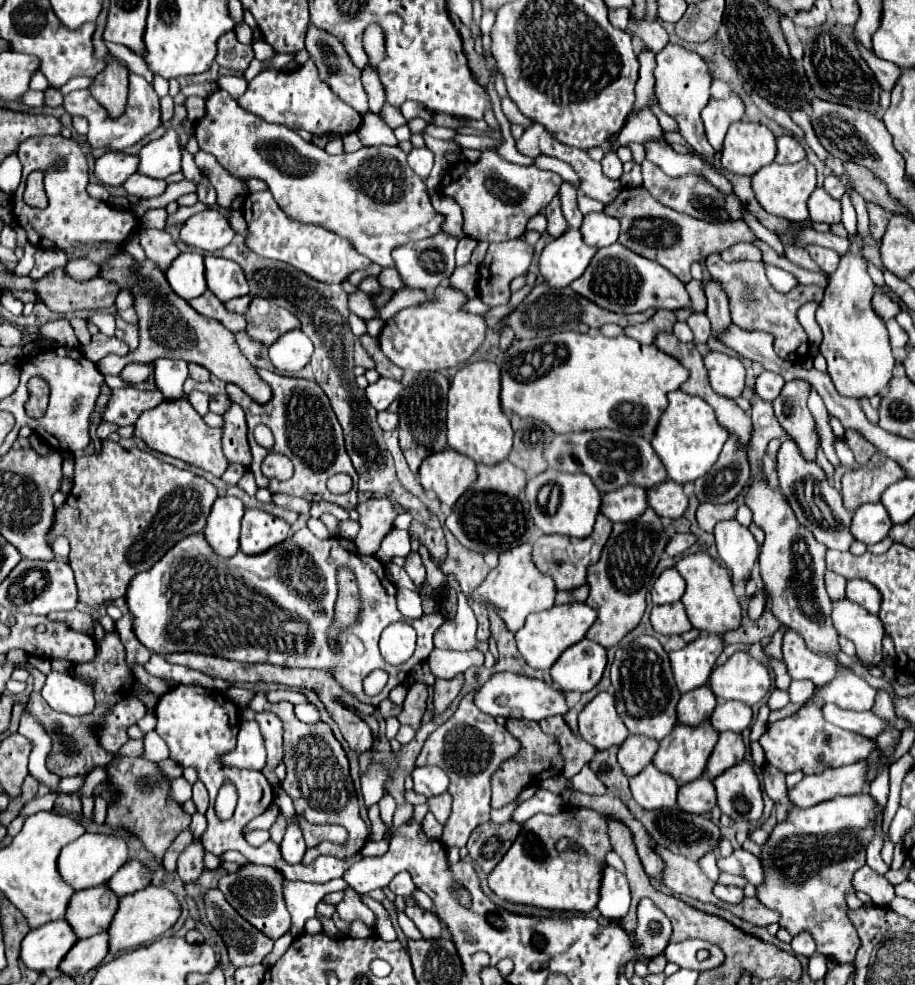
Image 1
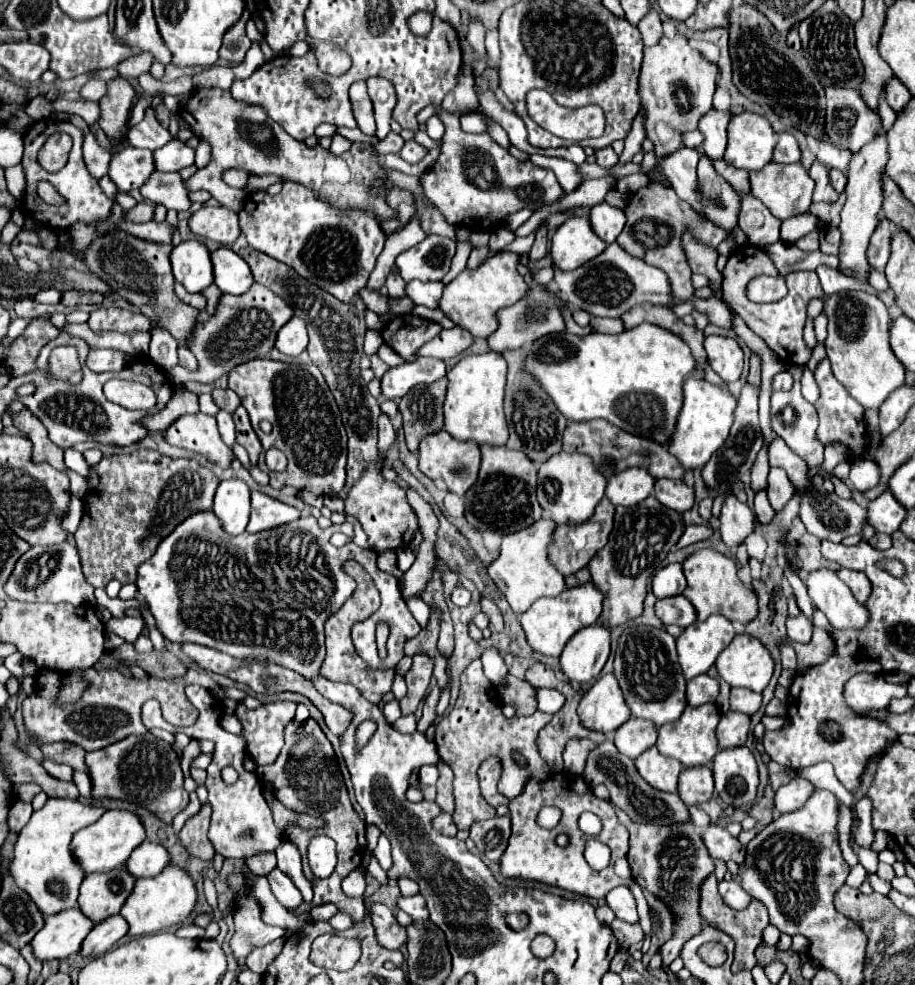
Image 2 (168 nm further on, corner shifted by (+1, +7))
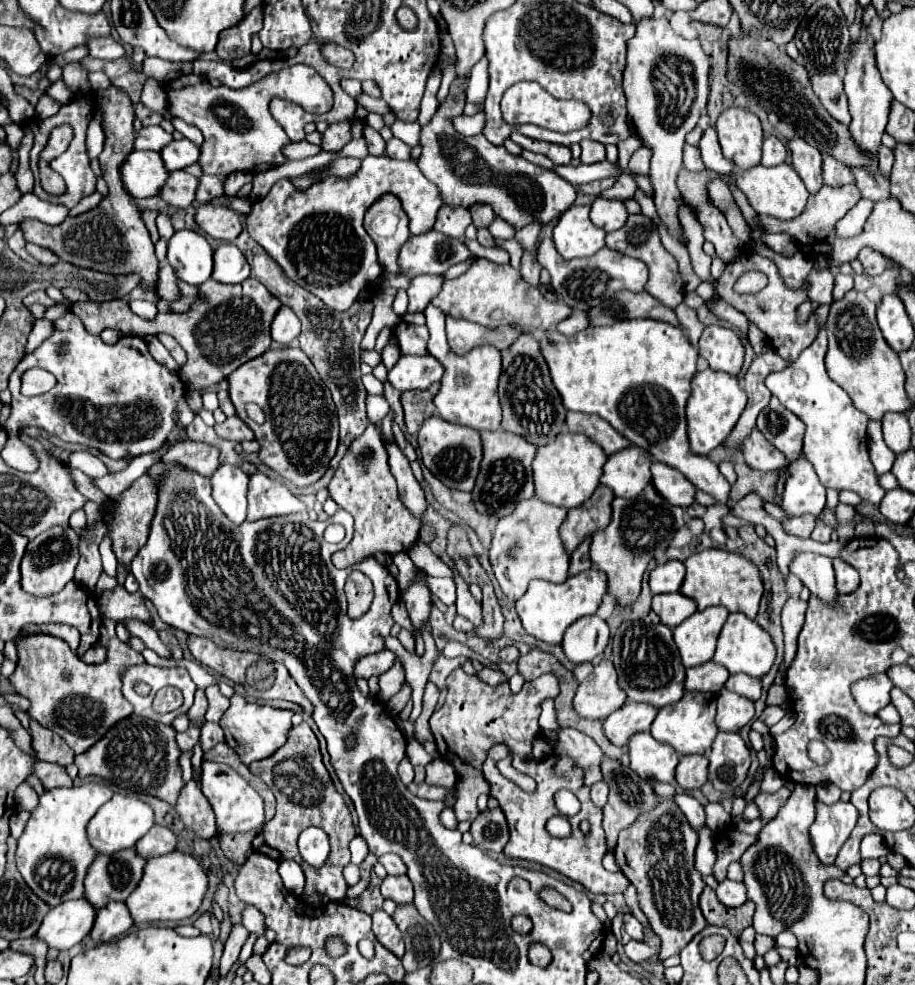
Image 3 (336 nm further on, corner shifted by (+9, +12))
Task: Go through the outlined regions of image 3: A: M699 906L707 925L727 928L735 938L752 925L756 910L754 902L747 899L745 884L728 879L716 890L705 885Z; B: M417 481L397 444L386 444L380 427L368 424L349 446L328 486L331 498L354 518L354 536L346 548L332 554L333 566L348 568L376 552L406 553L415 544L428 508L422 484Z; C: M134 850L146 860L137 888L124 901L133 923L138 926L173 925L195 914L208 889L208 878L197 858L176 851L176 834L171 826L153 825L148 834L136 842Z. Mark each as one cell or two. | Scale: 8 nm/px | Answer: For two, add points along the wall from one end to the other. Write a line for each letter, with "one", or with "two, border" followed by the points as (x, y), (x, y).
A: two, border (715, 890), (714, 892), (718, 899), (729, 907), (736, 907), (747, 899)
B: two, border (387, 444), (385, 446), (387, 462), (397, 486), (398, 497), (404, 507), (421, 521)
C: two, border (175, 851), (151, 857), (146, 861)

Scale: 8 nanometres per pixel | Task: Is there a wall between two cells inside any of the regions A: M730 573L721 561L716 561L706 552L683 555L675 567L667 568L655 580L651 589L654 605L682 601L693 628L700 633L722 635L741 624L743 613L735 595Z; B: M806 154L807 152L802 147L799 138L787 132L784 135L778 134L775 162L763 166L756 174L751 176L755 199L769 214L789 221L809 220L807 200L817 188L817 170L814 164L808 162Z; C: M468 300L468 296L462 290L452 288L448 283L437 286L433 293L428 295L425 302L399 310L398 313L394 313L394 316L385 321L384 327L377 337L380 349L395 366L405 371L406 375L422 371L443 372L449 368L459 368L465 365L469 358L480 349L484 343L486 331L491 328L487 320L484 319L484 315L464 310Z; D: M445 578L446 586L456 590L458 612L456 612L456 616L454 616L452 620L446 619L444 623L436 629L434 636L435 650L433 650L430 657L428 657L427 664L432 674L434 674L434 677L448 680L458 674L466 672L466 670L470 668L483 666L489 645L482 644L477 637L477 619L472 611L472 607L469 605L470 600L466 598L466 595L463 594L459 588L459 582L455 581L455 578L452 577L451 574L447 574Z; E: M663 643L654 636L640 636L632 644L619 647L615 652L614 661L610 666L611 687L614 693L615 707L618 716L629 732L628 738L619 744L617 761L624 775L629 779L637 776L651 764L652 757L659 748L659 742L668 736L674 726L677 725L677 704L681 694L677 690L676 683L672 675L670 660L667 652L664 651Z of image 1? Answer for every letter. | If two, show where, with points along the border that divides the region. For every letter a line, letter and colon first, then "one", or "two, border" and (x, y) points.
A: two, border (675, 567), (684, 581), (684, 591), (681, 595), (681, 600)
B: two, border (805, 159), (780, 164), (775, 160)
C: one
D: two, border (435, 649), (478, 649), (484, 654)
E: two, border (629, 735), (651, 737), (658, 743)

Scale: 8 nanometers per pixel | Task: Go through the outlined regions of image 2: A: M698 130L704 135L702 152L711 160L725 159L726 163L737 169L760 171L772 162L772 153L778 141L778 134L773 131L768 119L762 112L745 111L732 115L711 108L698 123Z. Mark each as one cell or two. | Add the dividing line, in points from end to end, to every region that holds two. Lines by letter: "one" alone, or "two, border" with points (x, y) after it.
A: two, border (732, 115), (726, 127), (727, 141), (723, 153), (724, 158)

